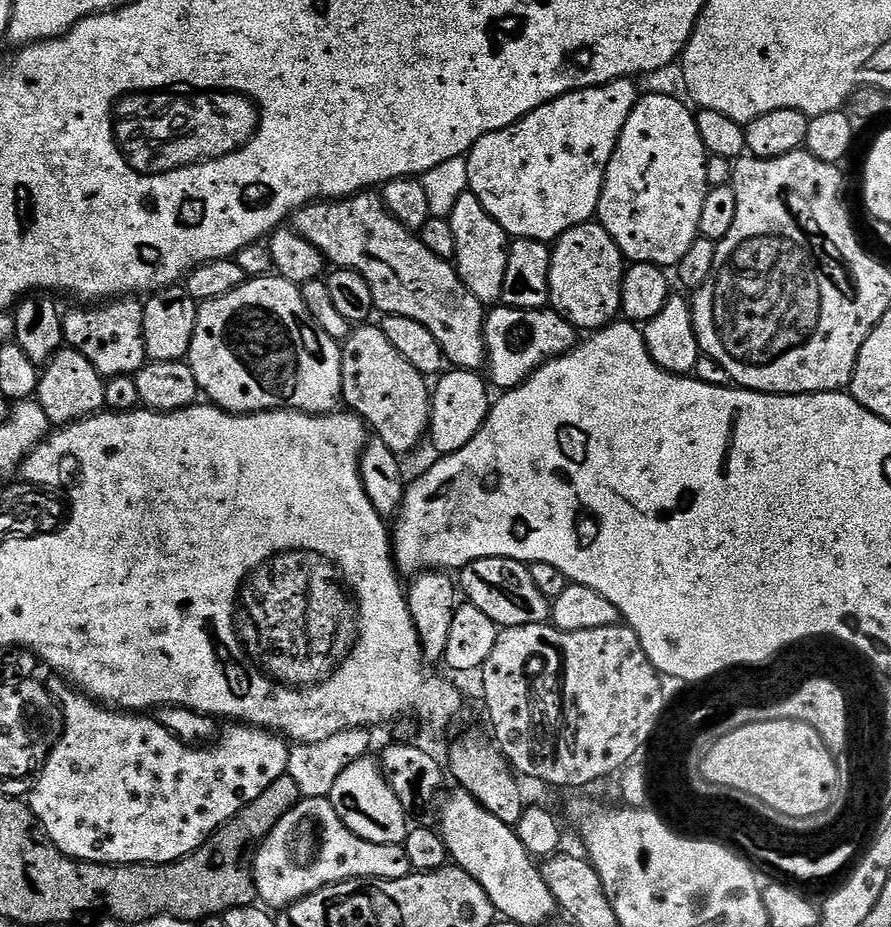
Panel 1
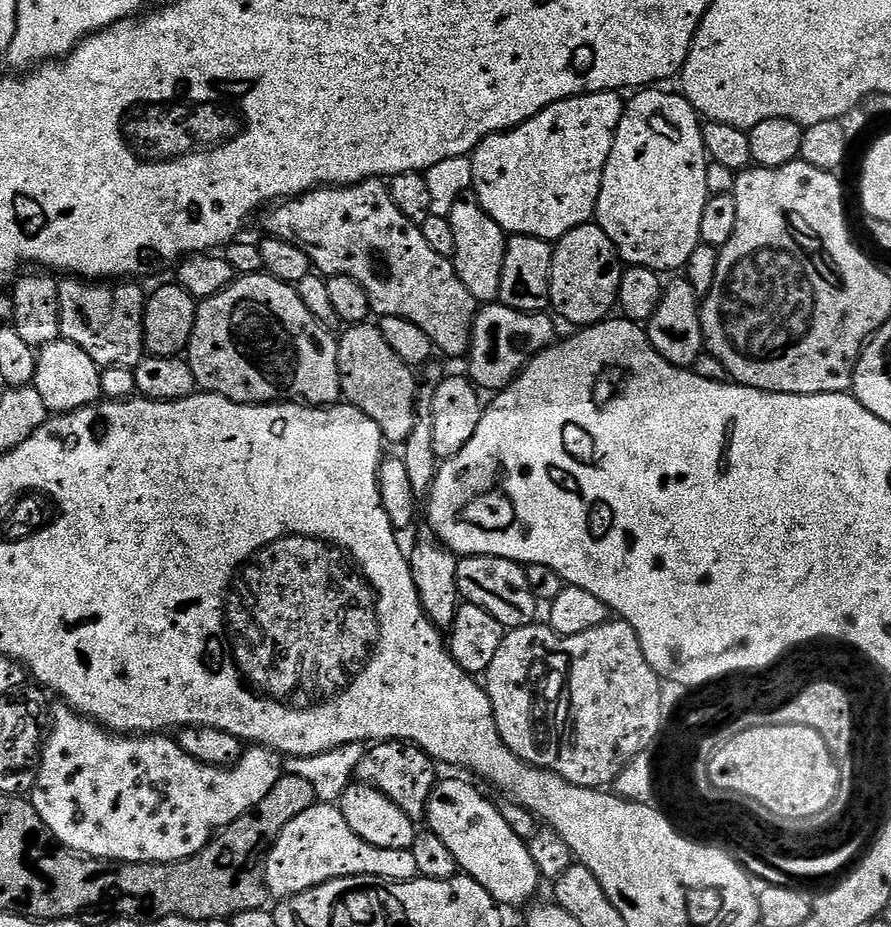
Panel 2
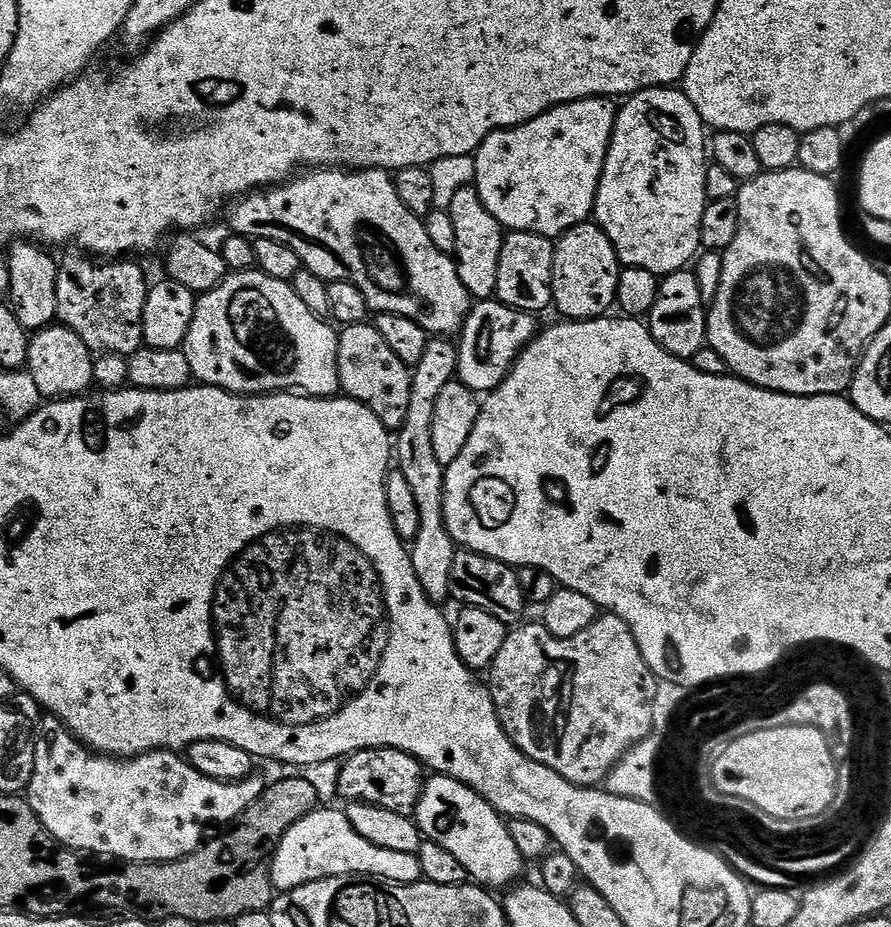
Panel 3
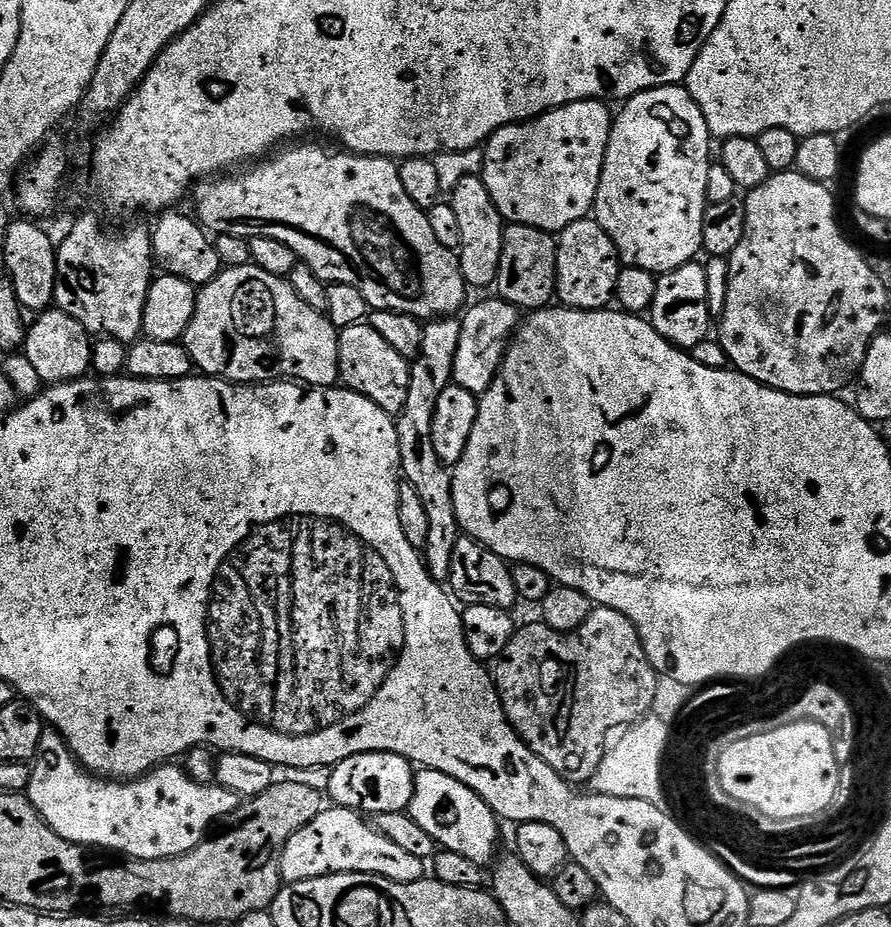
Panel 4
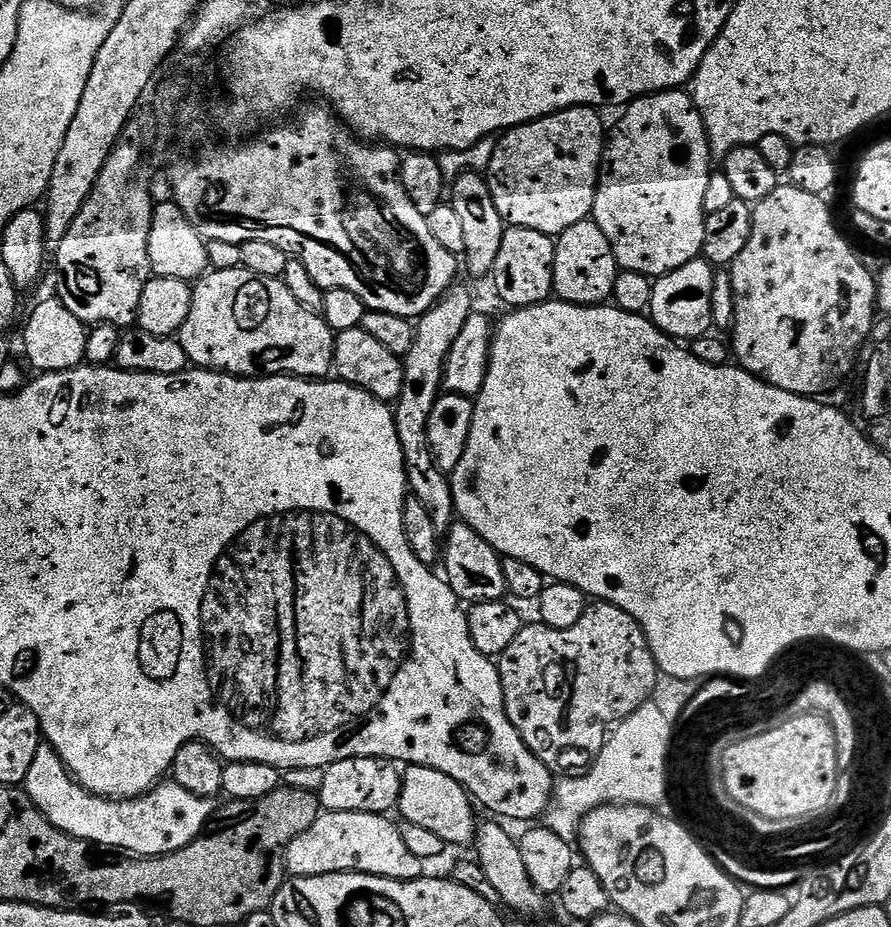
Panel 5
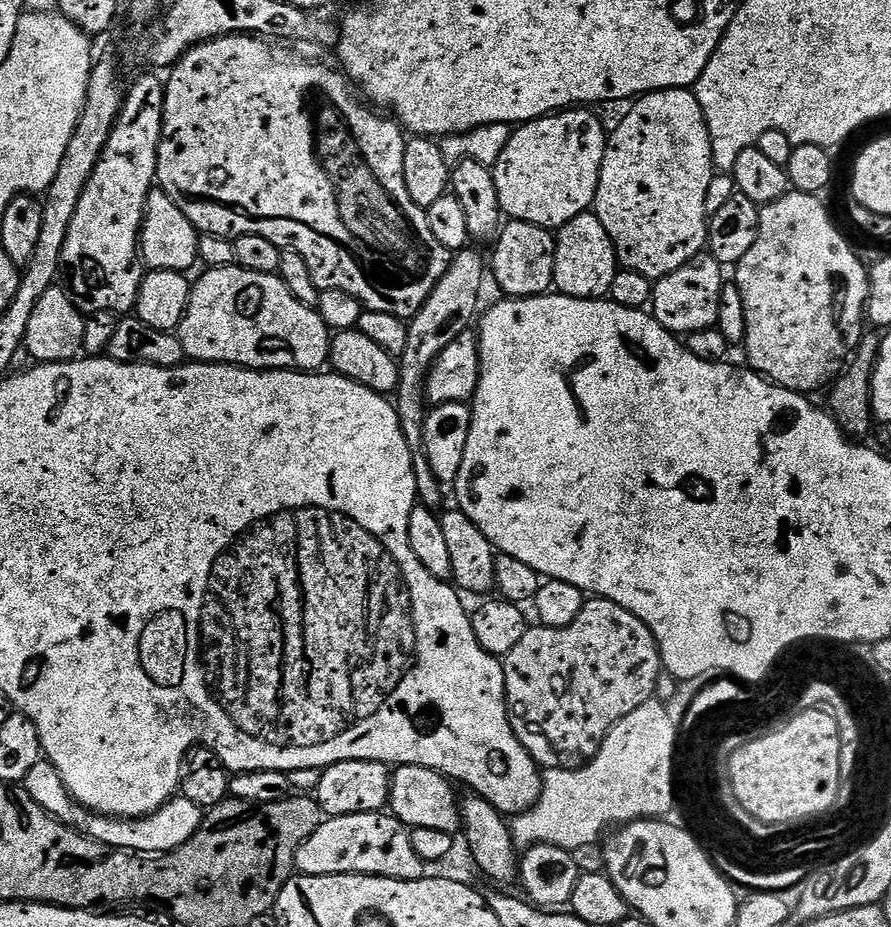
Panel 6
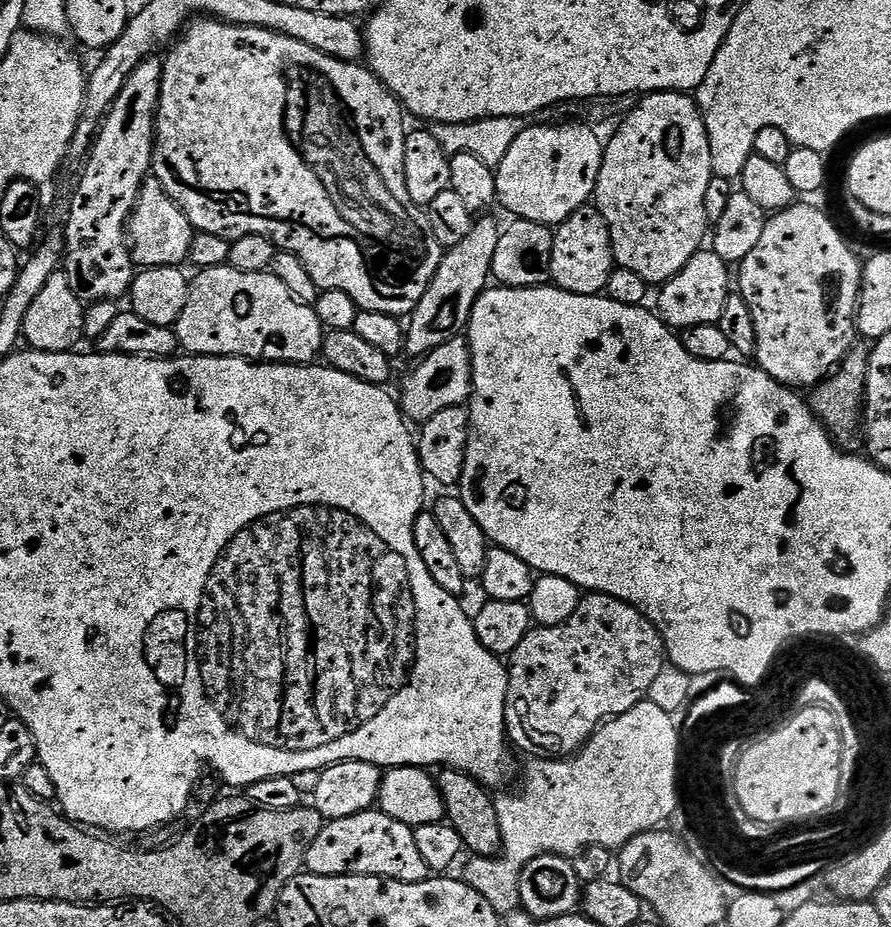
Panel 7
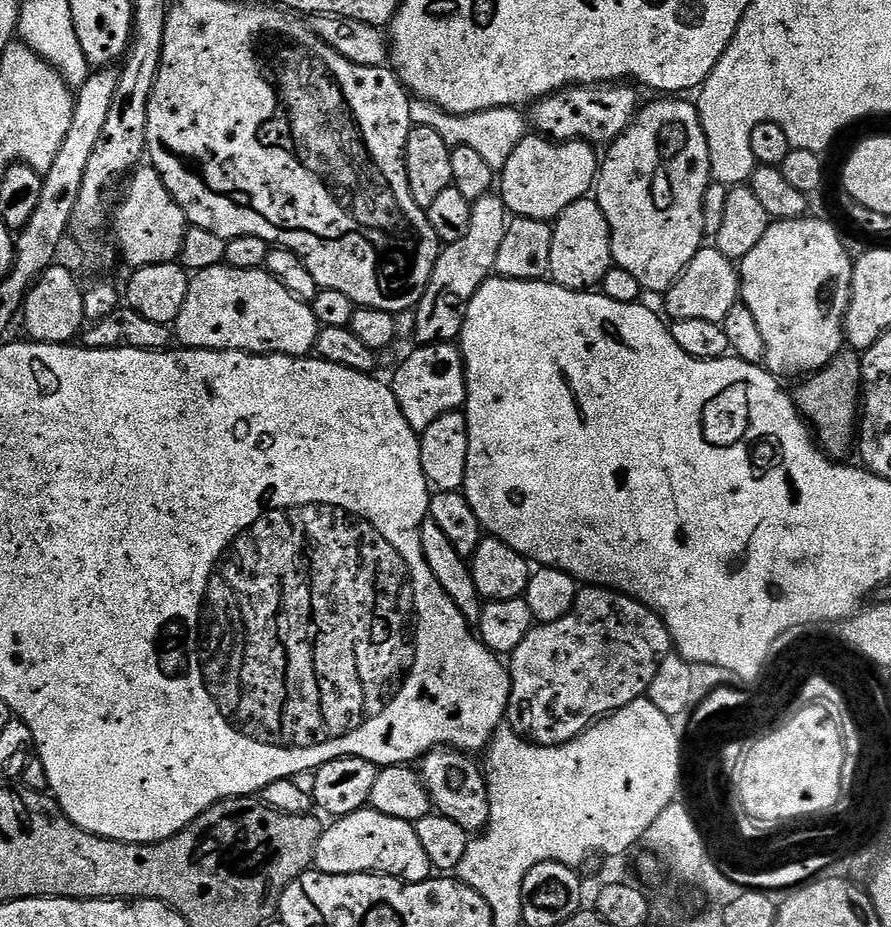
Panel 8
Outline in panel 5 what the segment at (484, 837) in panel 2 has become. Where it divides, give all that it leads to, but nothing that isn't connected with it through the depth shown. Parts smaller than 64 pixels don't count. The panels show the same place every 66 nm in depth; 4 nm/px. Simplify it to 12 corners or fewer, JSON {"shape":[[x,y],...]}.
{"shape":[[405,767],[398,812],[448,846],[471,845],[472,797],[433,768]]}

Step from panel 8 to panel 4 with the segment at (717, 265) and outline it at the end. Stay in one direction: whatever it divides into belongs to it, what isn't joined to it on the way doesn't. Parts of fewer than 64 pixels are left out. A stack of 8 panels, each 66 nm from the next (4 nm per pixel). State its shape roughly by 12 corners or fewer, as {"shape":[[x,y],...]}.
{"shape":[[693,262],[656,281],[650,322],[690,350],[709,339],[706,270]]}

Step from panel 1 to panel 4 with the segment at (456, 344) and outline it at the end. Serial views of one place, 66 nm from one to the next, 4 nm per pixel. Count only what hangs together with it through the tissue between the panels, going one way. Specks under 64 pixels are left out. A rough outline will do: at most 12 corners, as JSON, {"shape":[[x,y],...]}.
{"shape":[[300,142],[197,183],[369,309],[455,317],[459,255],[397,161]]}

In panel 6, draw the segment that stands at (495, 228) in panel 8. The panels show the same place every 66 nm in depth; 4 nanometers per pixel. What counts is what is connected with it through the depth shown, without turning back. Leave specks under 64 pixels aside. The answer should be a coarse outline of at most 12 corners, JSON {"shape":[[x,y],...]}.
{"shape":[[453,255],[411,317],[396,413],[421,505],[442,485],[424,455],[428,375],[477,319],[486,260]]}

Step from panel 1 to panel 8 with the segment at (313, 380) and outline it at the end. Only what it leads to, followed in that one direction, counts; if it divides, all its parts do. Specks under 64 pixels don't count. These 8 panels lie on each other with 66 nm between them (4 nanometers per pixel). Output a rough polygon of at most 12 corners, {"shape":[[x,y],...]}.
{"shape":[[267,270],[191,277],[185,348],[308,356],[311,303]]}

